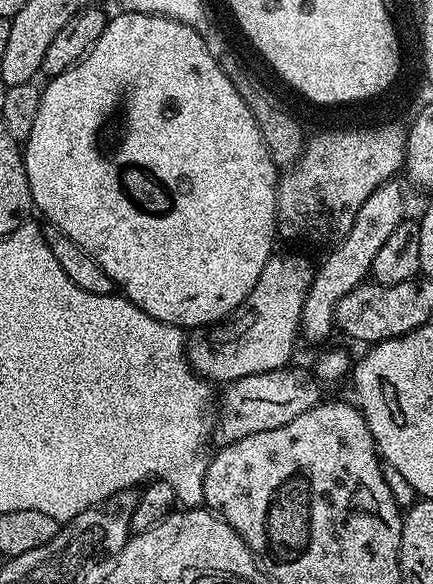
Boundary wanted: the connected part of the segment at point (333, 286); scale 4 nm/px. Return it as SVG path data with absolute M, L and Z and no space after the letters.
M399 179L387 180L366 202L362 202L362 210L358 210L358 218L354 218L354 226L350 226L350 234L341 244L335 245L332 252L315 269L312 284L305 296L305 304L302 306L299 335L308 340L324 340L331 332L334 332L336 322L336 307L350 290L354 290L359 284L369 279L374 254L386 243L386 238L394 234L394 230L405 219L404 212L404 188L399 184Z

